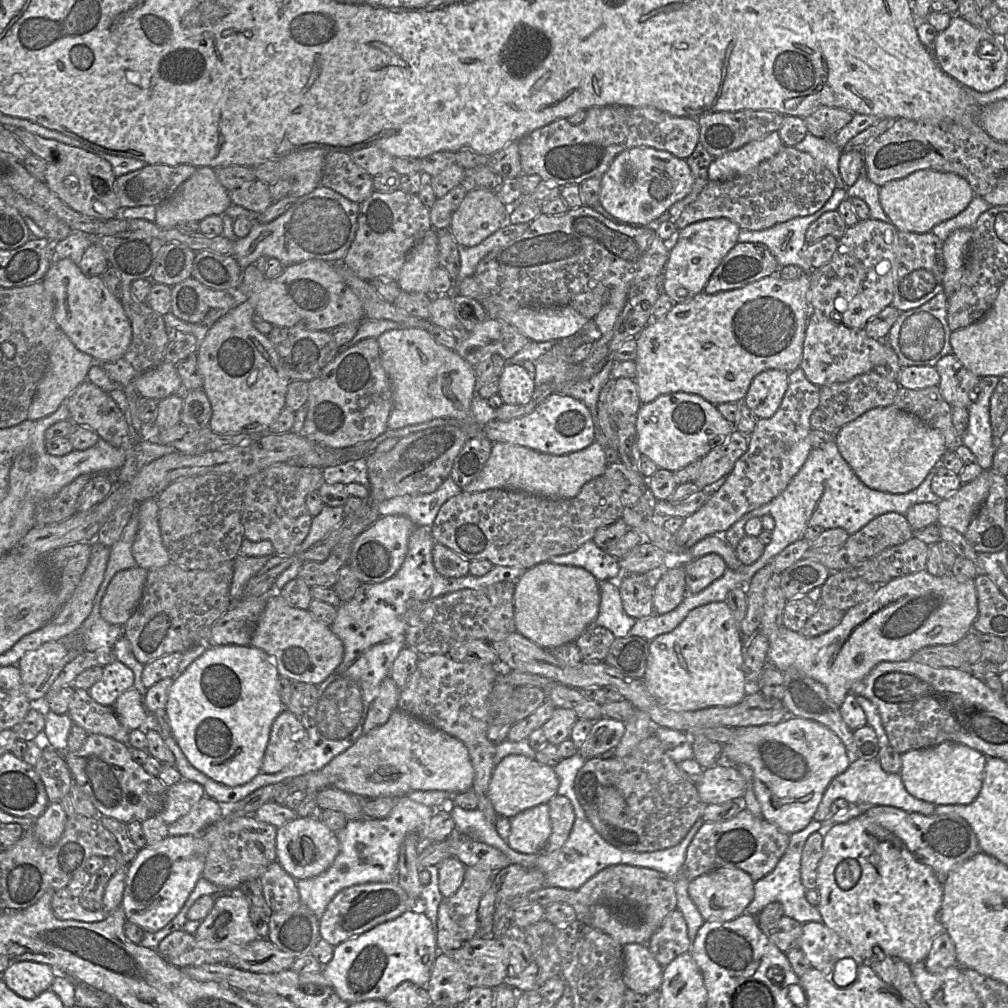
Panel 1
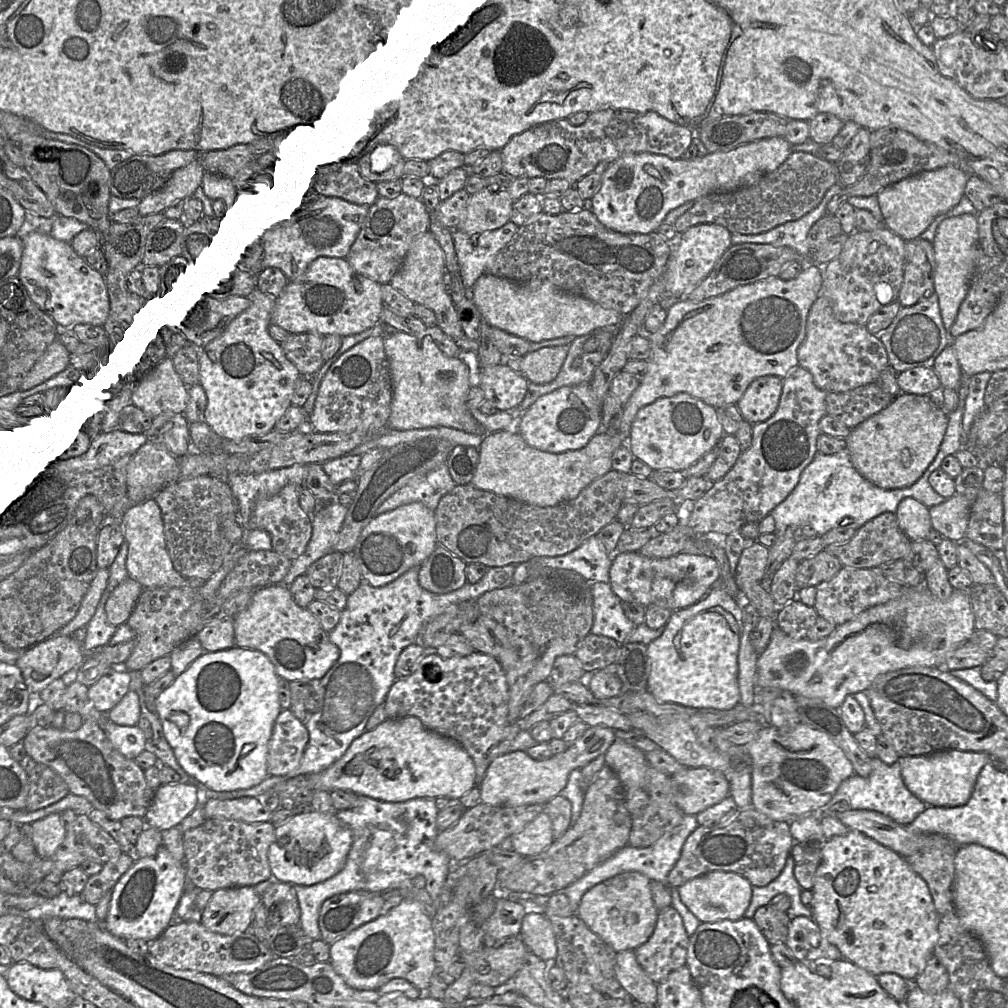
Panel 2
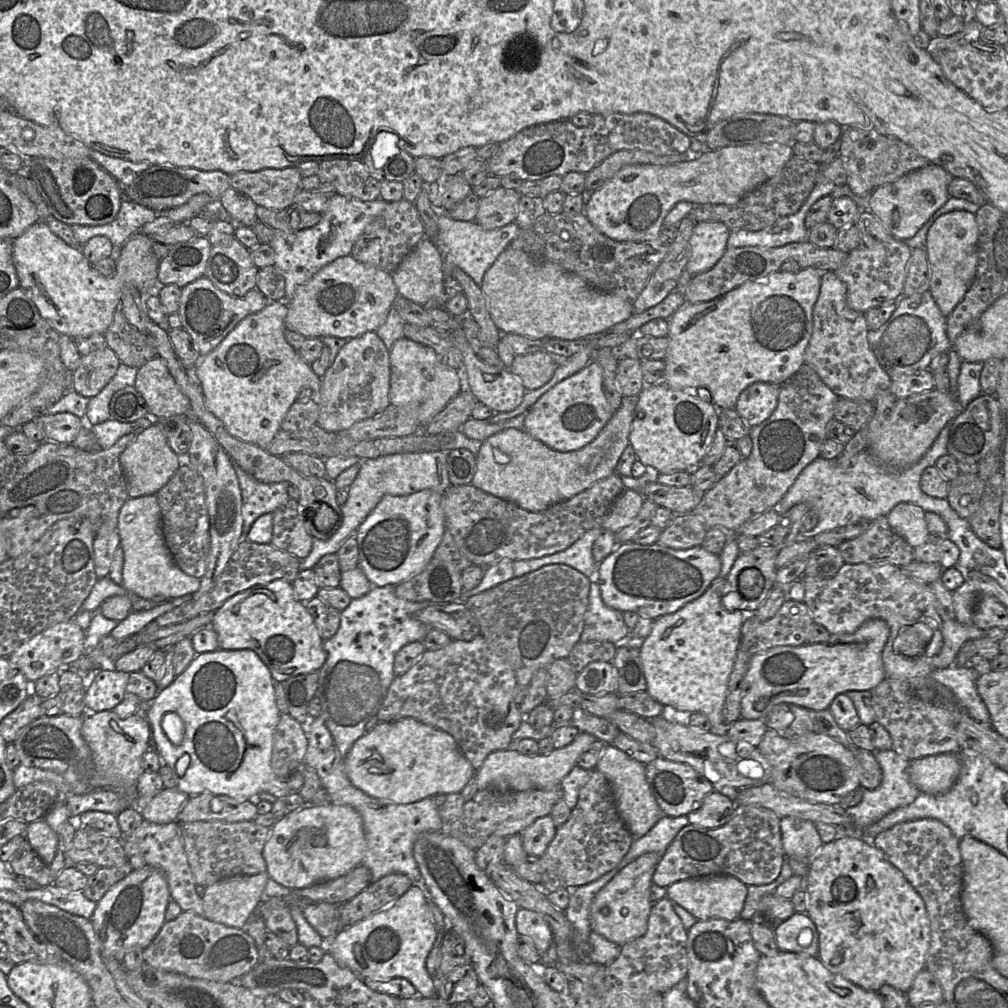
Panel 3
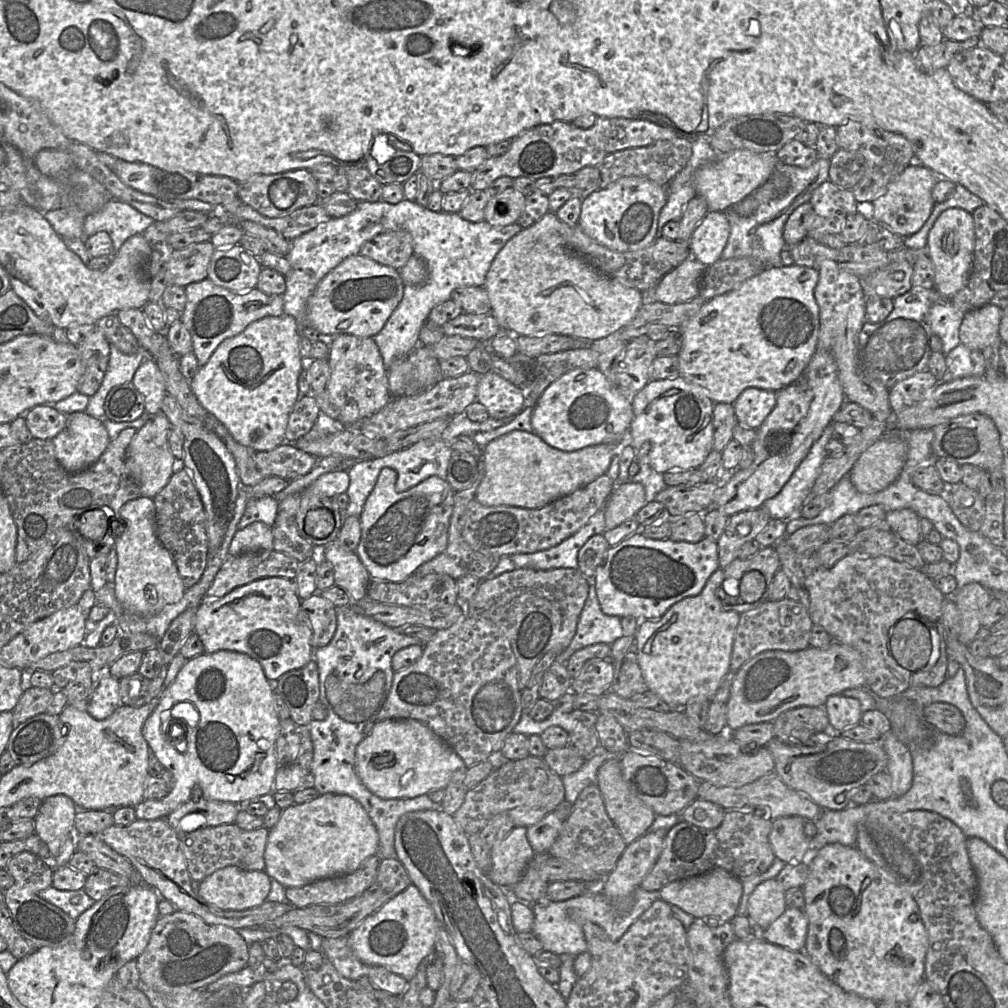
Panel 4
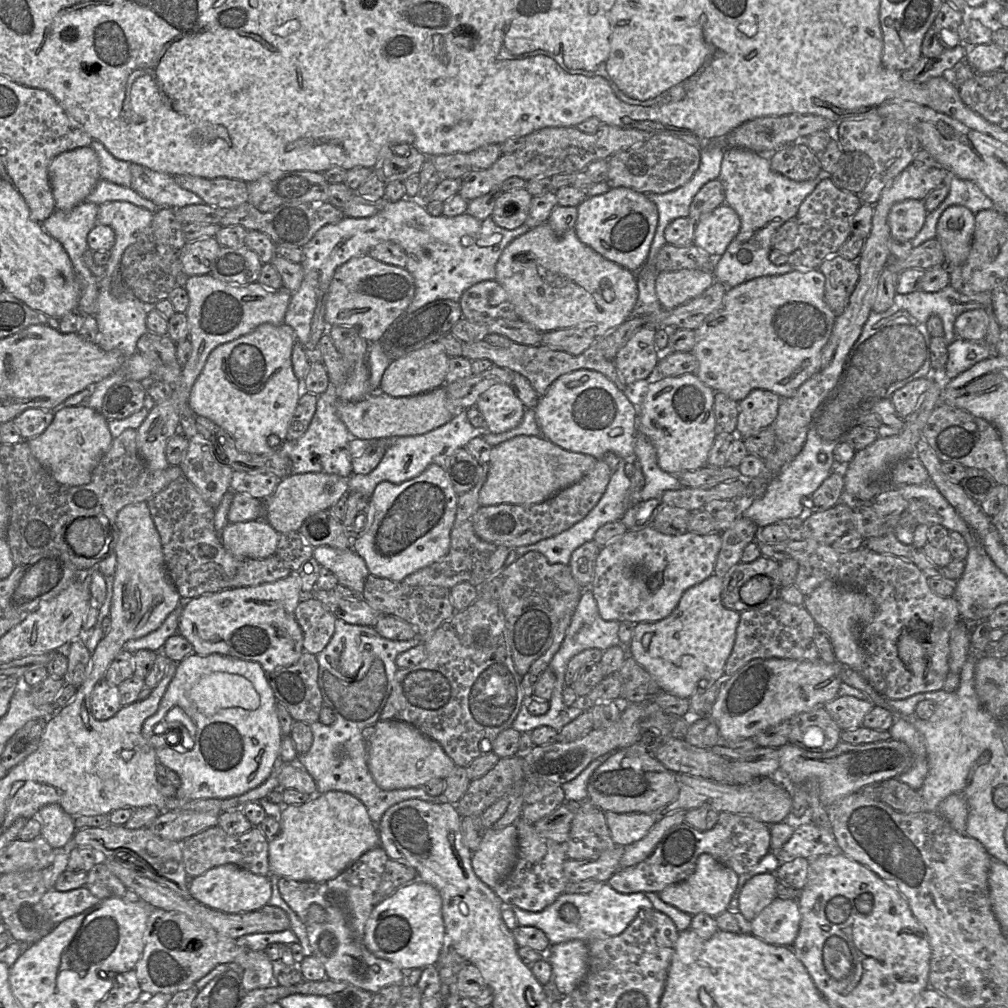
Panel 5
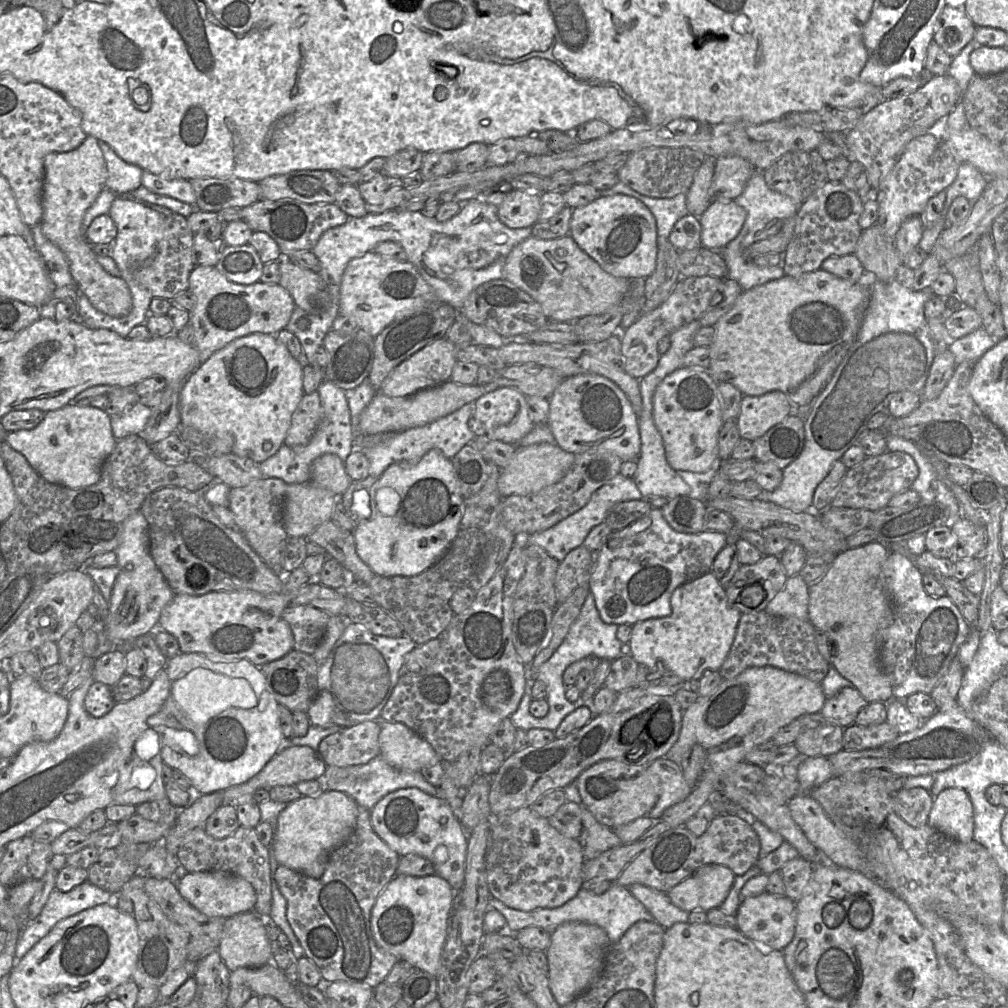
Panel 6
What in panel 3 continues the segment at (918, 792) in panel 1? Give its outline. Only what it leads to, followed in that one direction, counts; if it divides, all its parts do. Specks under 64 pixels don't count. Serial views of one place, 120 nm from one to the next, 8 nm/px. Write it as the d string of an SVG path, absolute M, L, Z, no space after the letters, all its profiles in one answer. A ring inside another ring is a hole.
M940 753L910 760L908 775L920 792L941 794L956 782L960 769L959 753Z

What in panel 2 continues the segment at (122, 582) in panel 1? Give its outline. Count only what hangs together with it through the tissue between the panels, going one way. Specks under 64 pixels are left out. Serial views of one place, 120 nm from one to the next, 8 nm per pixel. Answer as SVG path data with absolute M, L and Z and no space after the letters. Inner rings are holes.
M130 576L119 584L105 603L108 620L117 626L126 623L142 590L143 586Z

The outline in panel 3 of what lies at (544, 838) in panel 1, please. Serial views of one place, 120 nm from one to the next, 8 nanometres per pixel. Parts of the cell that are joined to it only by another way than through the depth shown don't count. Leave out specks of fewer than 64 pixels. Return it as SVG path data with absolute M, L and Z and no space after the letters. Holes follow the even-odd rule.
M544 816L524 829L520 835L527 855L541 857L555 837L557 828L550 817Z

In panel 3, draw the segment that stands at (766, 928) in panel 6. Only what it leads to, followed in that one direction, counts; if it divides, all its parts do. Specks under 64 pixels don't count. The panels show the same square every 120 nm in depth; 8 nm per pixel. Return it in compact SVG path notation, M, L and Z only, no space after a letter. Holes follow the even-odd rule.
M795 912L790 918L773 927L777 945L780 951L806 953L818 956L819 942L818 931L814 933L810 945L802 946L798 937L803 928L815 929L815 924L806 912Z

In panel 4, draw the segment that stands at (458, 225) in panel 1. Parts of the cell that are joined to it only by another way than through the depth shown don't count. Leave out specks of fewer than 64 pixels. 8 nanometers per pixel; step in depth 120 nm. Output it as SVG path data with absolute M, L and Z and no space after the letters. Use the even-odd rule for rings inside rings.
M514 187L490 198L485 210L485 221L493 226L507 226L516 223L525 207L526 196Z

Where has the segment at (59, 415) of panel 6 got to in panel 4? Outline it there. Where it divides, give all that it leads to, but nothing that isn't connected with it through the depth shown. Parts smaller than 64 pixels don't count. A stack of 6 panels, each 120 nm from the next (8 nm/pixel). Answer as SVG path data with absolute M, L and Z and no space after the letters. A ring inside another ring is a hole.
M85 411L67 416L65 428L52 443L59 464L70 473L78 473L93 465L111 440L104 423Z

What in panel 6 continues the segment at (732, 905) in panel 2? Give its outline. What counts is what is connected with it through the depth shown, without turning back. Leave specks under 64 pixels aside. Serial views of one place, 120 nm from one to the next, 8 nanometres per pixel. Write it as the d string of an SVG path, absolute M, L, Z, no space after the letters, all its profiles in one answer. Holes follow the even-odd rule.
M707 864L674 886L667 895L679 908L691 912L719 908L727 898L735 874L726 866Z

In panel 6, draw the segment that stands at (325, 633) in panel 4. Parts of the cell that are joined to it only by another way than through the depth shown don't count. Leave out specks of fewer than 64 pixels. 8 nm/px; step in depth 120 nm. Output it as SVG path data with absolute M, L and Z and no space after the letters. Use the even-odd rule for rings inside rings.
M311 605L288 606L282 618L291 627L293 650L313 654L323 638L330 614Z

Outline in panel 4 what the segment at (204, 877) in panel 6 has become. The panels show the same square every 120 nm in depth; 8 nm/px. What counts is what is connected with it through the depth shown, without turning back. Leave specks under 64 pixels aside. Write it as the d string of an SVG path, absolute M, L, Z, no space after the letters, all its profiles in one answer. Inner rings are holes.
M227 866L201 881L197 894L218 909L243 911L267 901L270 880L265 870L246 871Z

